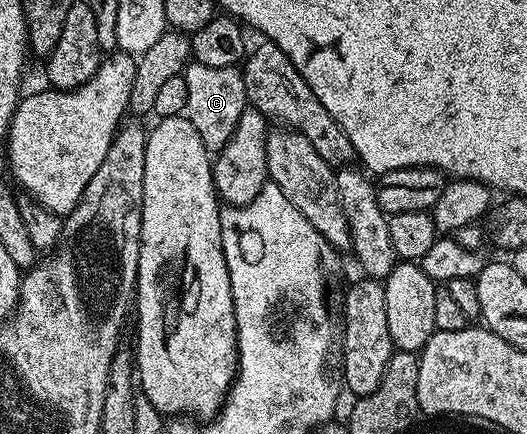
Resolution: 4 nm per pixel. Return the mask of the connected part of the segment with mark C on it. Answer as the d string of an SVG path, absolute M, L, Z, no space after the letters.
M196 61L190 62L183 74L187 81L187 105L185 106L187 118L195 125L203 145L209 148L210 152L217 153L225 146L232 134L235 133L240 115L247 106L244 74L237 67L212 67Z

